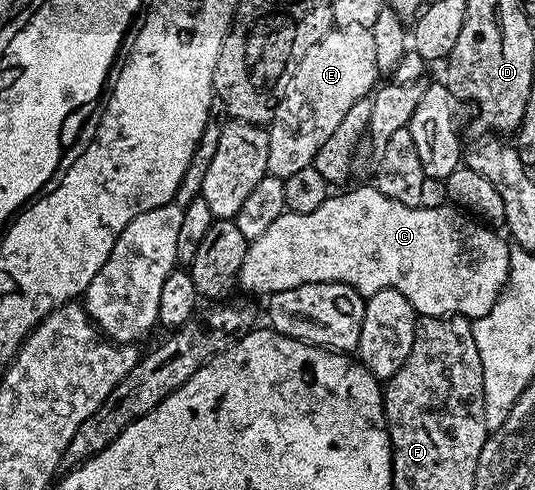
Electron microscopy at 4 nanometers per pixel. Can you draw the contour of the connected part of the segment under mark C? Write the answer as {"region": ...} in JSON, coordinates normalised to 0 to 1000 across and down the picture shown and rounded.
{"region":[[[693,376],[688,378],[677,380],[675,386],[658,386],[652,394],[636,394],[630,402],[628,396],[617,398],[606,408],[602,422],[593,422],[591,429],[578,435],[540,435],[535,431],[527,439],[520,439],[520,447],[512,447],[510,459],[497,471],[490,471],[490,480],[482,480],[482,488],[464,494],[460,529],[452,533],[445,567],[447,588],[450,592],[456,588],[464,598],[507,602],[520,594],[542,594],[542,586],[564,586],[572,578],[622,573],[624,578],[647,578],[654,586],[662,586],[671,598],[680,600],[682,608],[697,606],[701,598],[716,590],[751,594],[751,602],[759,602],[759,610],[766,610],[766,618],[778,629],[785,647],[849,647],[858,643],[888,651],[908,643],[908,635],[916,635],[916,627],[923,627],[923,618],[942,596],[942,580],[950,573],[951,494],[940,482],[935,486],[925,476],[929,471],[925,465],[884,447],[873,433],[862,431],[843,416],[834,414],[826,422],[811,422],[809,427],[753,420],[751,414],[723,404],[714,390]]]}

